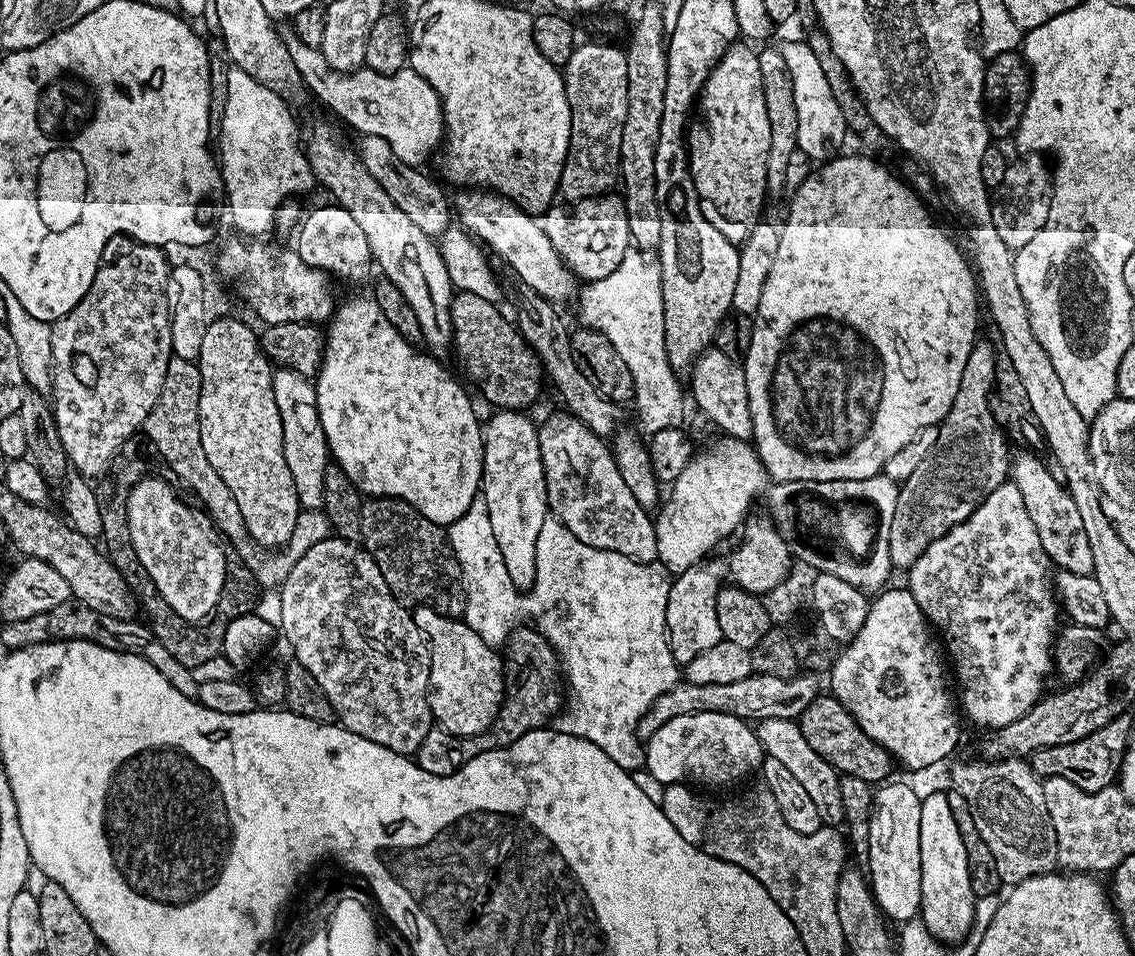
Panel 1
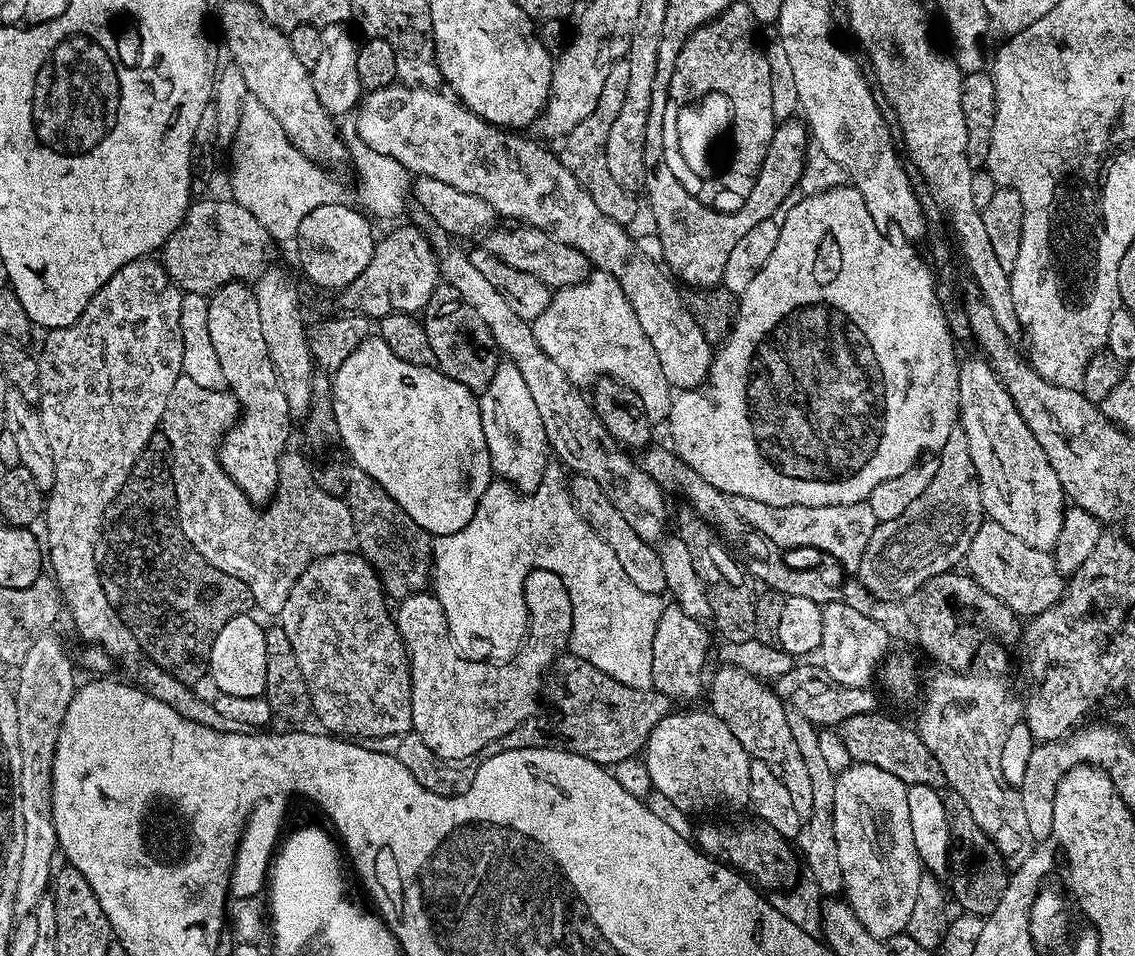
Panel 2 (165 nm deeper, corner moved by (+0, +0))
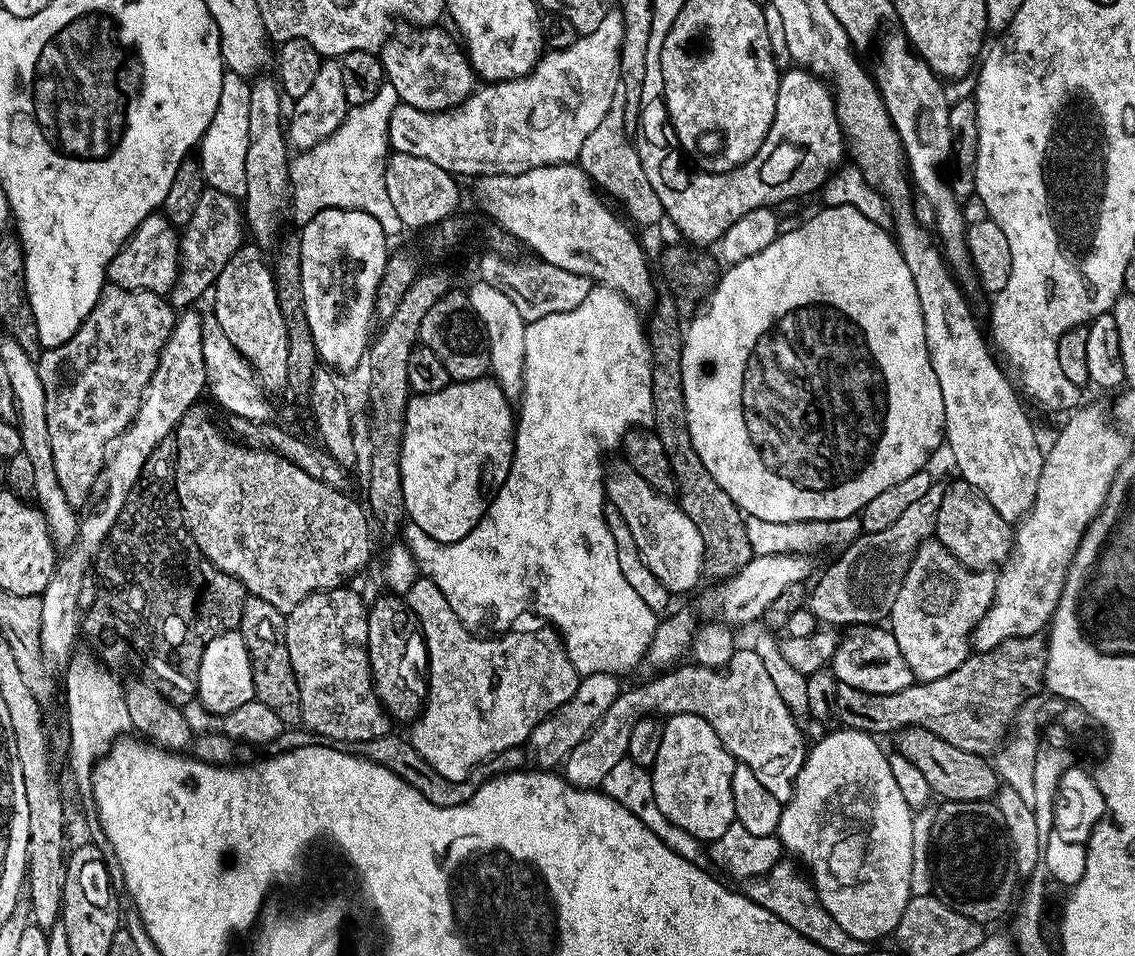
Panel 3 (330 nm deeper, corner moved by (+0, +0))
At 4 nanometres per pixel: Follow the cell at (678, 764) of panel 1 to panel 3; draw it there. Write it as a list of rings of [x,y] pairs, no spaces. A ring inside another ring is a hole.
[[[678,714],[667,717],[663,721],[662,746],[658,746],[658,758],[652,763],[652,789],[654,798],[661,808],[662,814],[674,822],[674,826],[682,826],[686,834],[690,834],[701,842],[711,842],[721,838],[729,829],[730,824],[736,822],[734,814],[734,796],[730,790],[730,782],[734,778],[734,770],[738,761],[734,759],[722,746],[718,734],[714,734],[714,726],[706,722],[698,714]]]

